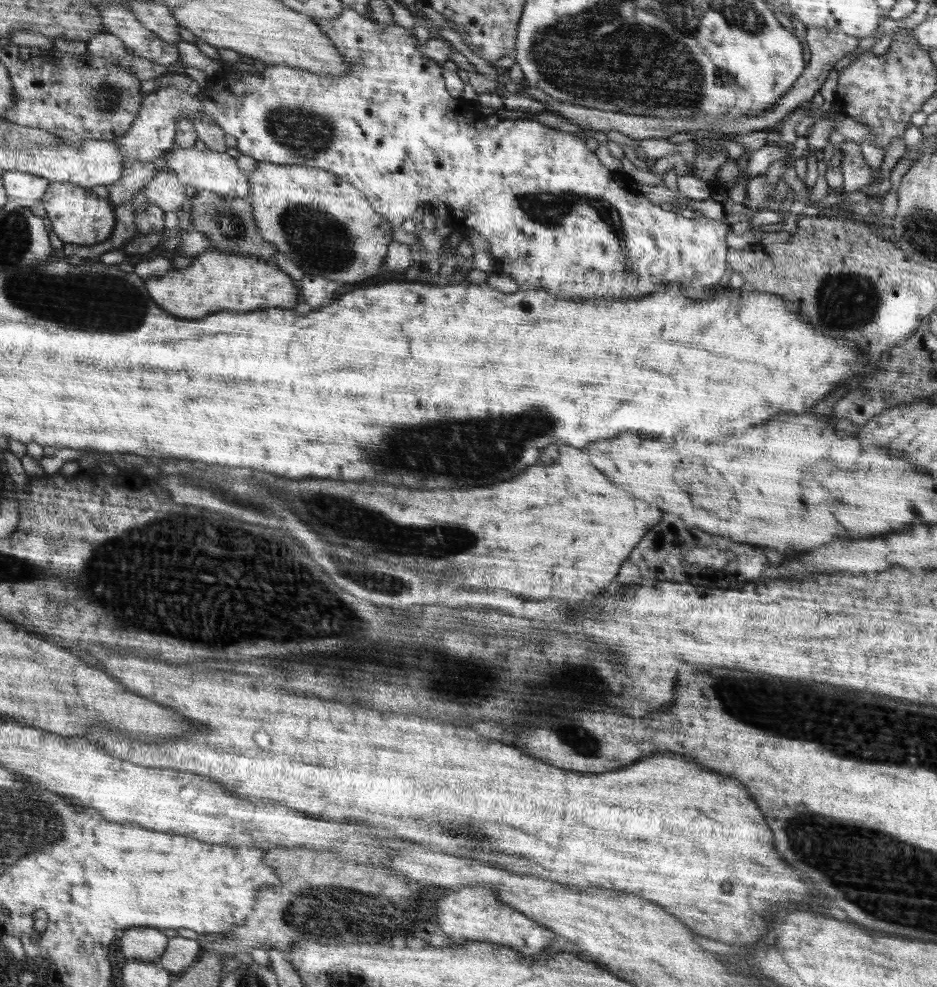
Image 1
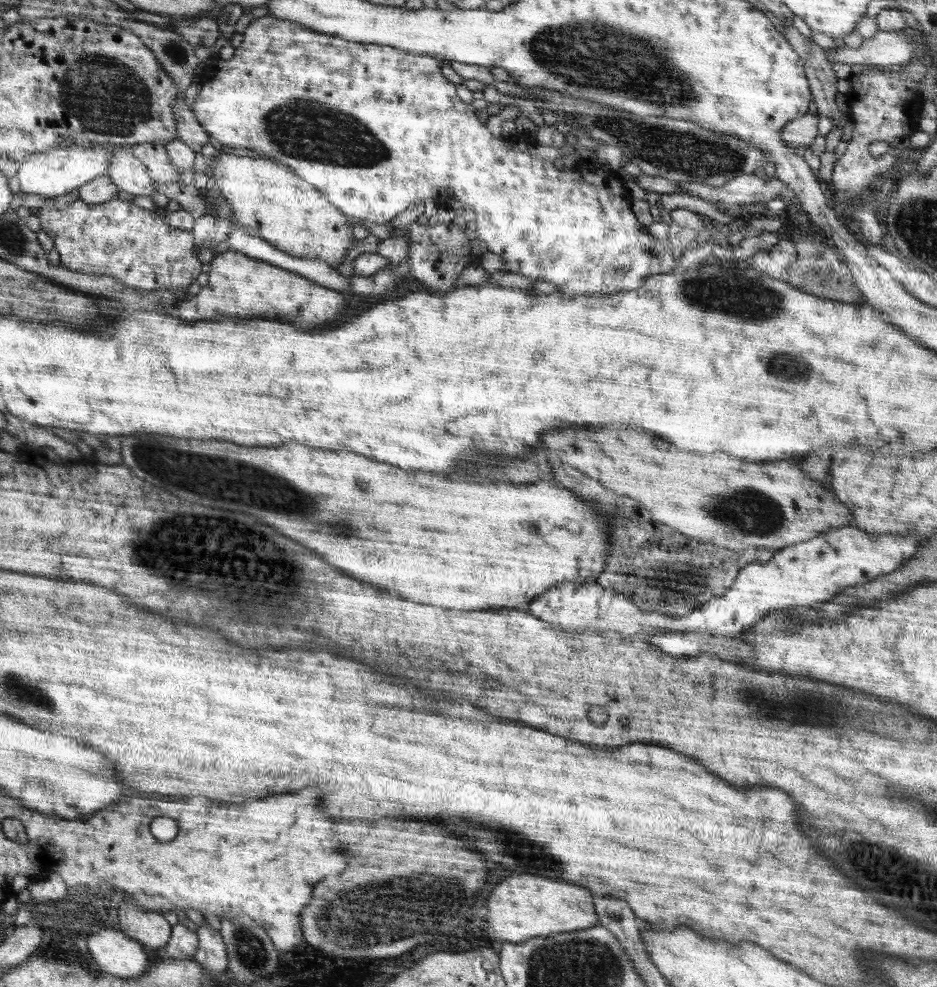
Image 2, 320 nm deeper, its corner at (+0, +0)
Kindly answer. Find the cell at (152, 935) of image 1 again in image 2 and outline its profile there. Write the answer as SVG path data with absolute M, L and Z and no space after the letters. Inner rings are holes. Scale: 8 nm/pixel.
M124 904L120 906L121 932L129 935L150 948L161 948L168 944L170 938L170 924L164 920L162 914L154 914L150 910L142 910L138 906Z

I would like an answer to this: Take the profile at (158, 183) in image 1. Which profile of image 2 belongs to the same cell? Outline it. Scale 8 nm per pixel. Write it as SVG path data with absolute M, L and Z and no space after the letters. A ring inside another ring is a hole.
M116 145L113 149L113 162L108 168L108 178L117 188L130 195L150 196L156 188L156 181L149 169L131 152L129 145Z

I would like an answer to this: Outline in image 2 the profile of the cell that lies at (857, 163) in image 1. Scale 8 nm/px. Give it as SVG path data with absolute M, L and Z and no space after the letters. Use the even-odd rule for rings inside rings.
M784 24L786 38L802 56L805 63L806 75L810 80L810 91L814 95L815 112L819 116L826 116L832 120L832 126L845 127L851 121L850 114L844 114L836 105L838 78L827 56L827 51L822 49L813 40L804 37L792 24Z

